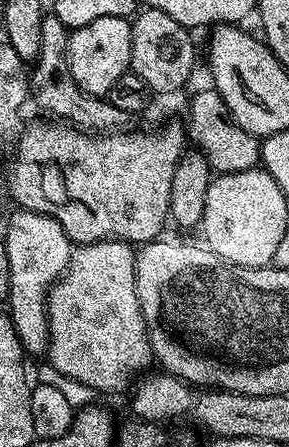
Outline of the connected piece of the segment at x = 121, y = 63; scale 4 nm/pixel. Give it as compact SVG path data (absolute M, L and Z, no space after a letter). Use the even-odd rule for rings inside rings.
M97 18L89 26L74 29L67 37L67 61L73 82L91 96L106 97L113 82L131 67L131 20L128 18Z

